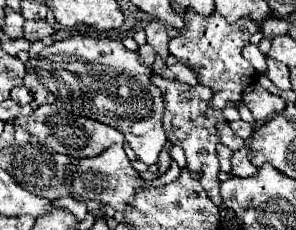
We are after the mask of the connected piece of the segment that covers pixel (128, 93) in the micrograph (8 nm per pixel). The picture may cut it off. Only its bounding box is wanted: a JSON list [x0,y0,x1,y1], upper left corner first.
[25,36,167,166]

